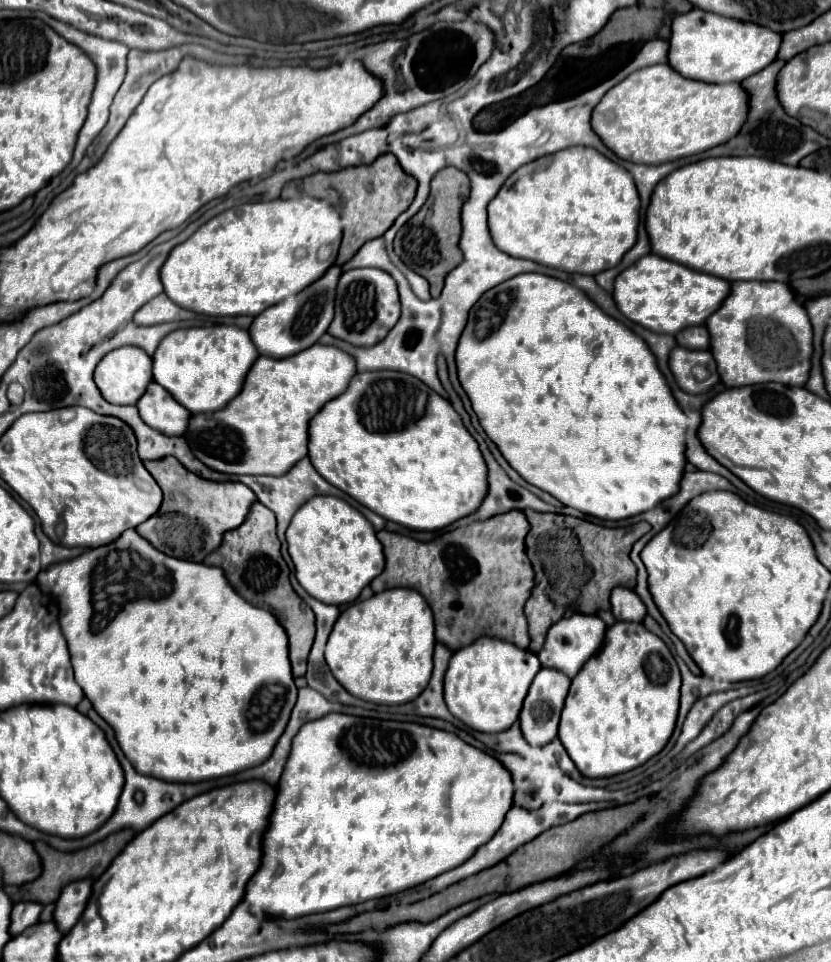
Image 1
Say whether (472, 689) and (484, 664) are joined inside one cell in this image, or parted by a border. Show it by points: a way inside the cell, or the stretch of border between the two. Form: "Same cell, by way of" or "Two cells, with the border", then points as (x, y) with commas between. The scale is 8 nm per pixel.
Same cell, by way of (475, 677)

